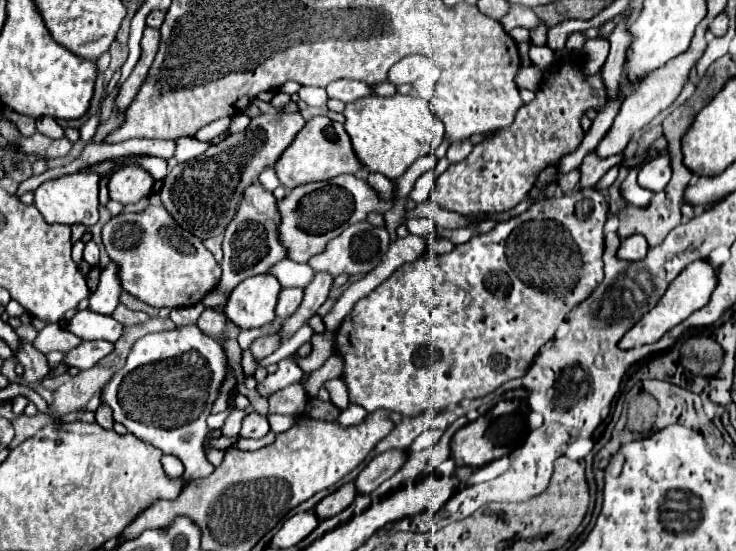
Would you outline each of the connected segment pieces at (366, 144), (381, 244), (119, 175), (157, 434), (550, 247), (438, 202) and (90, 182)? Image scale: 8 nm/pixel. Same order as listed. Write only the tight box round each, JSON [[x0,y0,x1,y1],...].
[[344,93,444,179],[308,221,390,275],[108,165,154,205],[100,325,228,481],[334,187,608,417],[432,63,606,217],[34,171,100,225]]

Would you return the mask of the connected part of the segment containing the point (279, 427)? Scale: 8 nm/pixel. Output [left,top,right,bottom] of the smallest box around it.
[268,415,296,435]

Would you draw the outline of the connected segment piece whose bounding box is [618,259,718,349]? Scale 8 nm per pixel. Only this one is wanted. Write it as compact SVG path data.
M700 259L700 261L694 261L690 263L668 287L668 291L664 293L664 297L660 299L660 303L648 313L644 315L624 337L622 341L618 343L620 349L632 349L632 347L638 347L638 345L646 345L646 343L656 343L662 339L664 333L668 333L672 327L676 327L678 323L682 323L684 319L688 319L694 311L702 309L708 301L710 301L710 295L712 291L716 289L718 285L718 271L714 269L714 265L710 265L706 259Z

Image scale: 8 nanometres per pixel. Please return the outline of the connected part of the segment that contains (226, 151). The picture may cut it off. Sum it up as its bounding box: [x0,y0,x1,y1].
[162,111,305,241]

